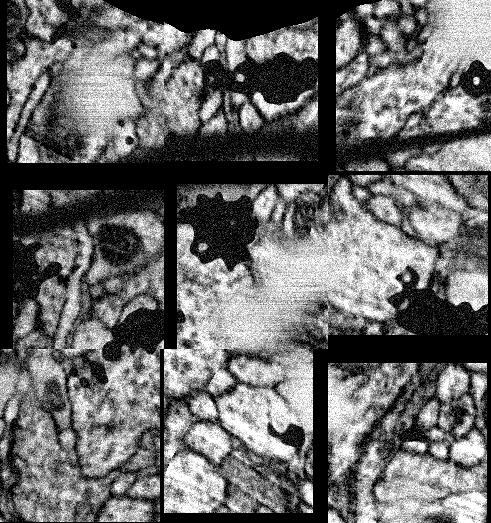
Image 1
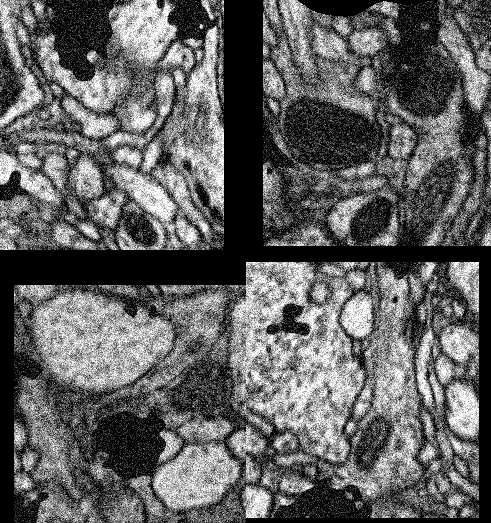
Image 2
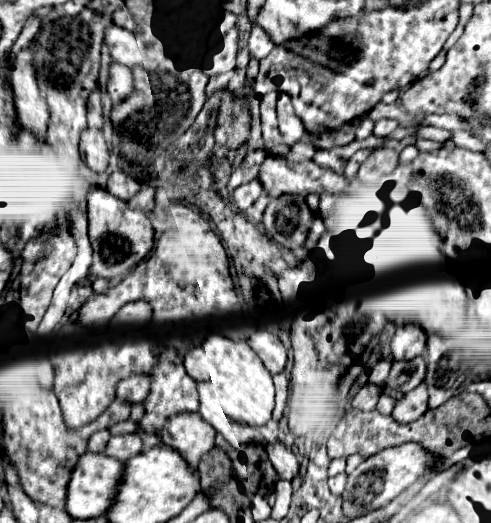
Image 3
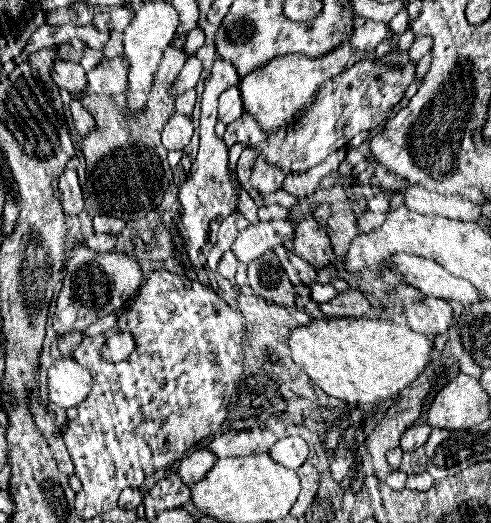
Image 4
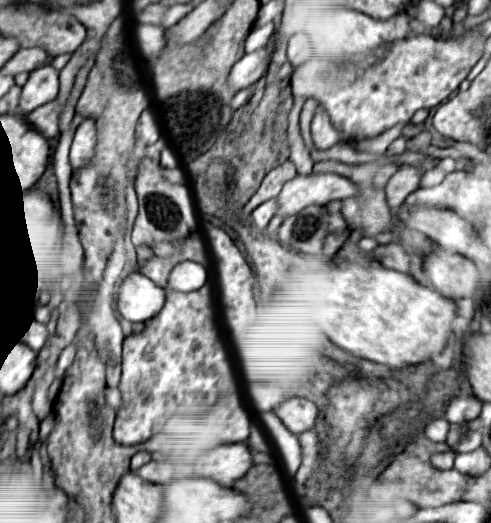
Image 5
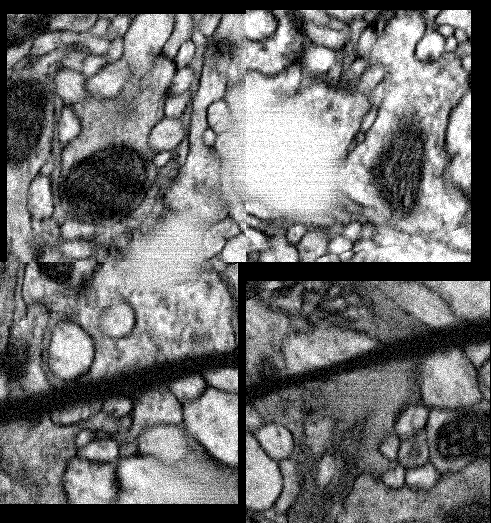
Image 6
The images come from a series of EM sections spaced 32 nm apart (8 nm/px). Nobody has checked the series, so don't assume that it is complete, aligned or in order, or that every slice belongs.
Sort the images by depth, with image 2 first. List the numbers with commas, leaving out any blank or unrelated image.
2, 4, 6, 5, 1, 3

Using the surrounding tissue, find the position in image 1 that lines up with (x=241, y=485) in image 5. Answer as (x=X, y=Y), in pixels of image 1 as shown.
(x=226, y=464)

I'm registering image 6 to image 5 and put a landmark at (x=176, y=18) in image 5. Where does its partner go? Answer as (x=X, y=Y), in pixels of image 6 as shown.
(x=96, y=69)

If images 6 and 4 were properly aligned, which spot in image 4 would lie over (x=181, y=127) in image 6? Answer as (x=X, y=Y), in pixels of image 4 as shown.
(x=192, y=122)

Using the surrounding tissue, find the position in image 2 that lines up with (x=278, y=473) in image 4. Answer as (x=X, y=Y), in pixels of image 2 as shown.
(x=175, y=464)

